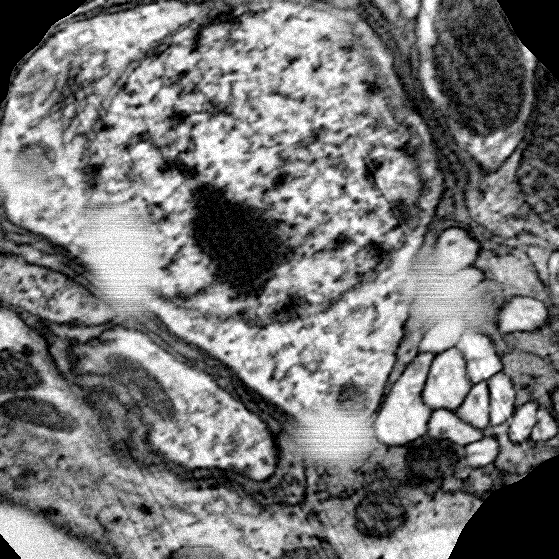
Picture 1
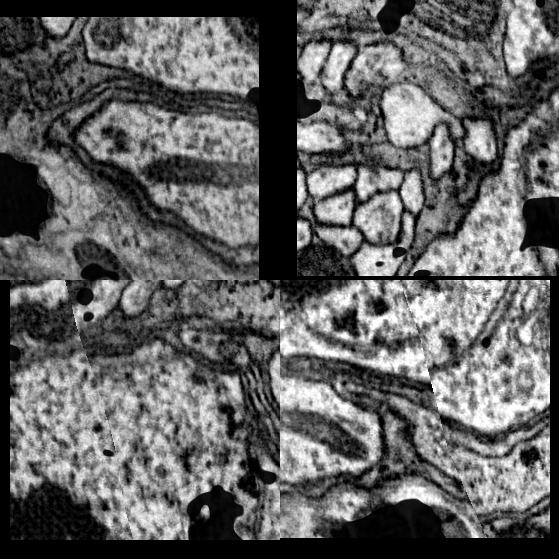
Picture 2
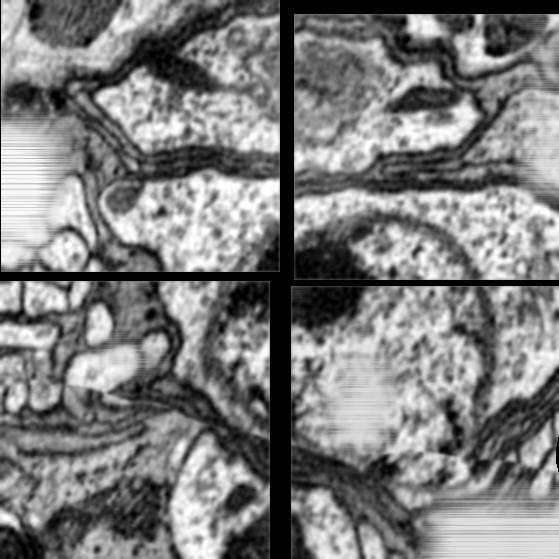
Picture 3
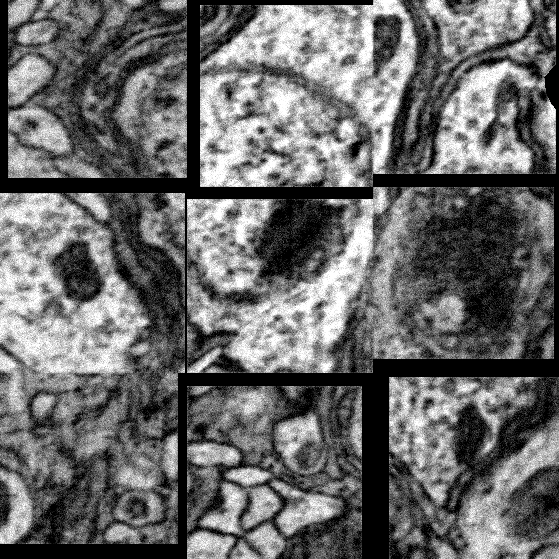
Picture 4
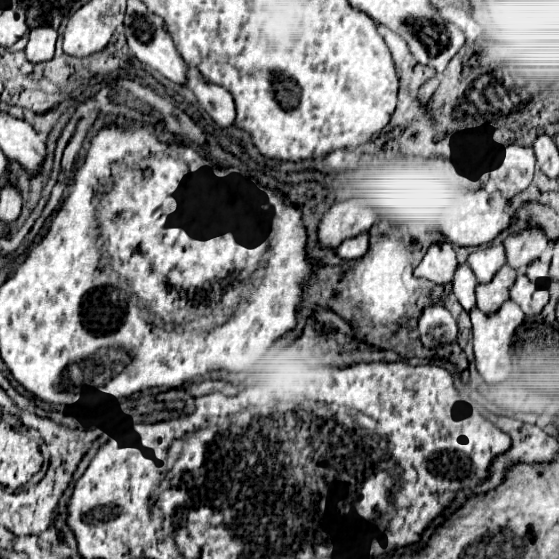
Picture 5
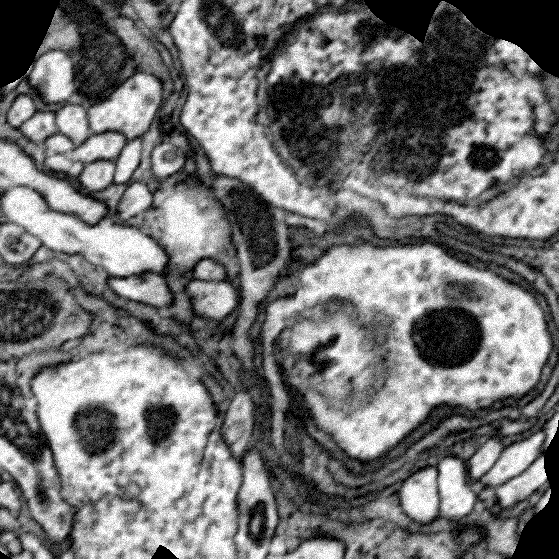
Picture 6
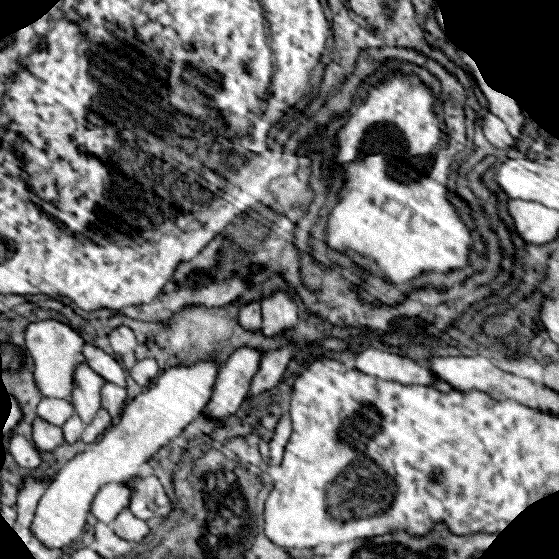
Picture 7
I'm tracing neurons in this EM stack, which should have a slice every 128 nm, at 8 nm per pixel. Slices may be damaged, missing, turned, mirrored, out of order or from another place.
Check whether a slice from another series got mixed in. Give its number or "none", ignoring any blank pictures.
none

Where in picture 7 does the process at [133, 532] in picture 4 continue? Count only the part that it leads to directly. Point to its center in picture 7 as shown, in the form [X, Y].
[132, 529]

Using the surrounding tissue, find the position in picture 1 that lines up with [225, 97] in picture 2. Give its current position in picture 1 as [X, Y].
[223, 362]

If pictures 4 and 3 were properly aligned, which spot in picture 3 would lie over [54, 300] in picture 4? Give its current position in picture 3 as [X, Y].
[227, 510]

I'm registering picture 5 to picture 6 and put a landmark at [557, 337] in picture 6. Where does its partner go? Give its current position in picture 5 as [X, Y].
[17, 373]

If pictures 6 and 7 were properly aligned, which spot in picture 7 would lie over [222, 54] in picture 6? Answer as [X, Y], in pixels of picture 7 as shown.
[48, 253]

